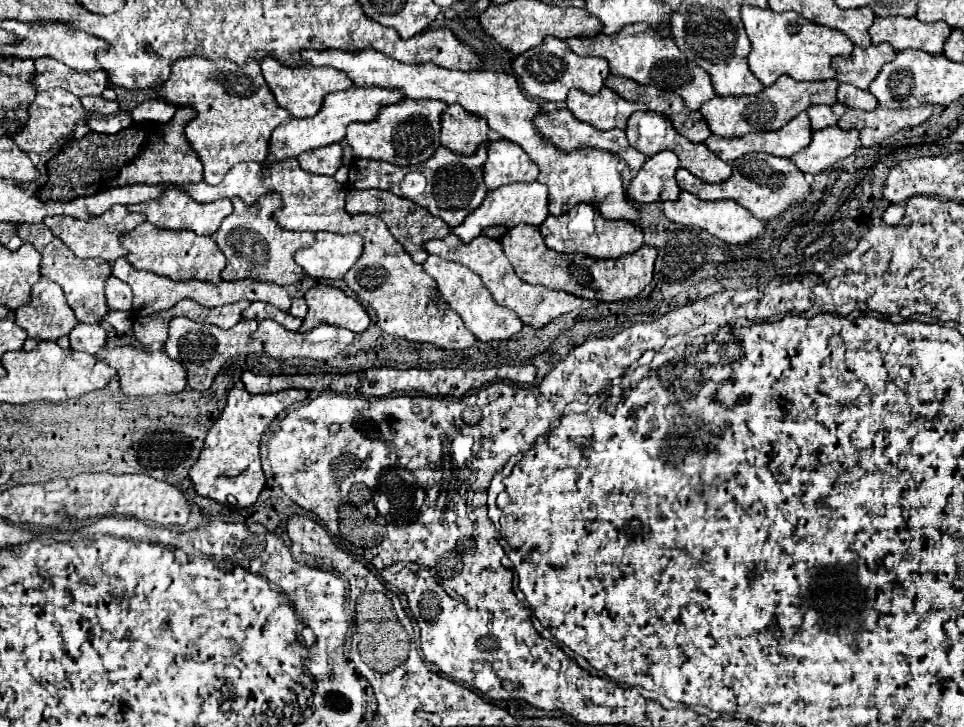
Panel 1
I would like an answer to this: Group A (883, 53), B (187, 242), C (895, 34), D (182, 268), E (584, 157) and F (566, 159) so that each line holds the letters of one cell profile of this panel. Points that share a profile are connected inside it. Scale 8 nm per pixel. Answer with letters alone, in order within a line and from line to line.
A
B D
C
E F

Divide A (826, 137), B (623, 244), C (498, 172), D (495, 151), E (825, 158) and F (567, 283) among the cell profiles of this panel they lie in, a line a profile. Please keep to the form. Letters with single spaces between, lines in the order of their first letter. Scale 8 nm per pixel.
A E
B
C D
F

